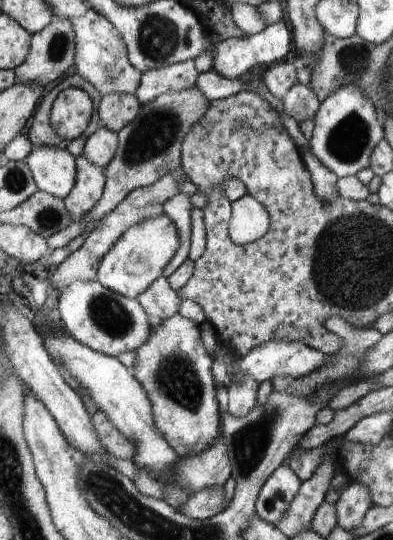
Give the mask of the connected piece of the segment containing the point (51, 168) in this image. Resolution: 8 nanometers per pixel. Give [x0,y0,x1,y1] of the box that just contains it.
[23,145,76,199]

